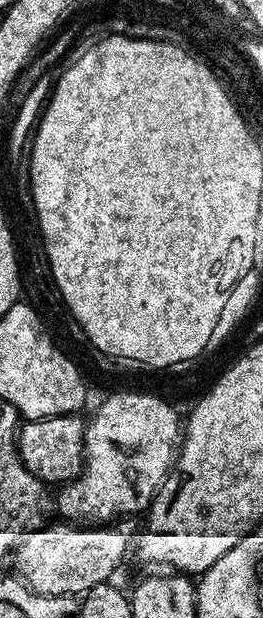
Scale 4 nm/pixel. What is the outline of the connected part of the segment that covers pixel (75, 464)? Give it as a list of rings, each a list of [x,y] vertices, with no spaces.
[[[76,413],[54,415],[37,421],[25,420],[16,434],[16,450],[30,475],[34,475],[45,486],[59,487],[80,476],[84,467],[85,418]]]

